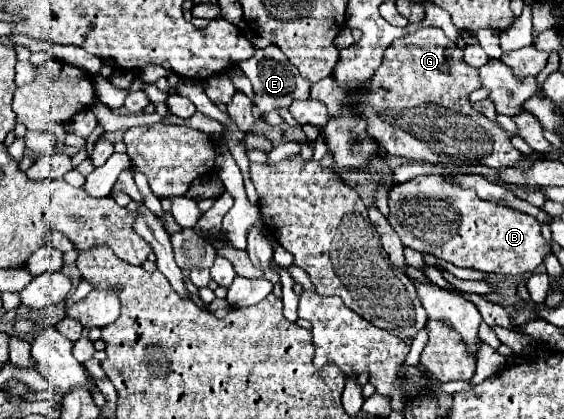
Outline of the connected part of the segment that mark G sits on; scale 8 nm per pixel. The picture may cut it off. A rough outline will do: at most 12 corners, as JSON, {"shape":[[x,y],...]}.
{"shape":[[440,28],[386,48],[368,116],[386,154],[502,168],[524,156],[468,102]]}

